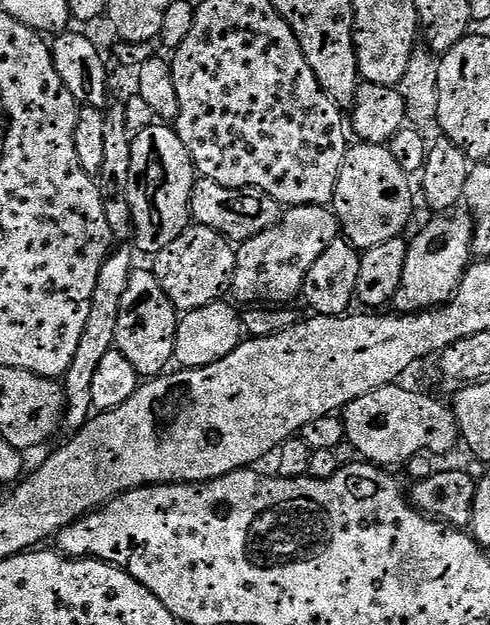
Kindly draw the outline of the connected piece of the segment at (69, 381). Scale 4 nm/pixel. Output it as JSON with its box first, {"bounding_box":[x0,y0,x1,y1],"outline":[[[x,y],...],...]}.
{"bounding_box":[62,251,134,430],"outline":[[[113,251],[100,267],[98,282],[94,290],[94,298],[90,302],[90,318],[86,318],[86,330],[82,330],[82,342],[78,342],[78,350],[74,353],[74,362],[70,362],[68,371],[62,377],[66,393],[66,411],[64,424],[79,430],[88,423],[93,415],[92,399],[90,398],[90,381],[102,358],[107,352],[113,351],[118,331],[118,314],[122,306],[122,294],[126,294],[126,282],[130,282],[130,274],[134,270],[132,256],[128,252]]]}

